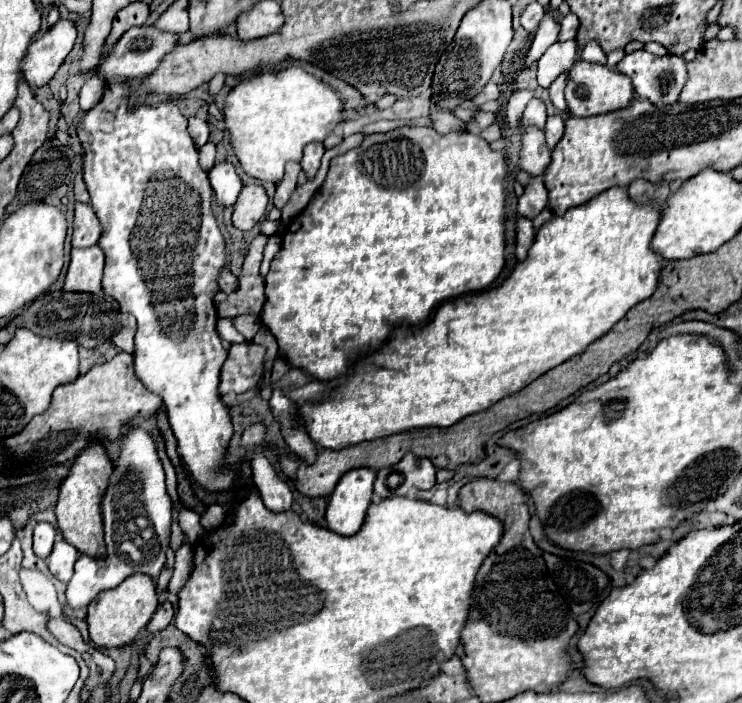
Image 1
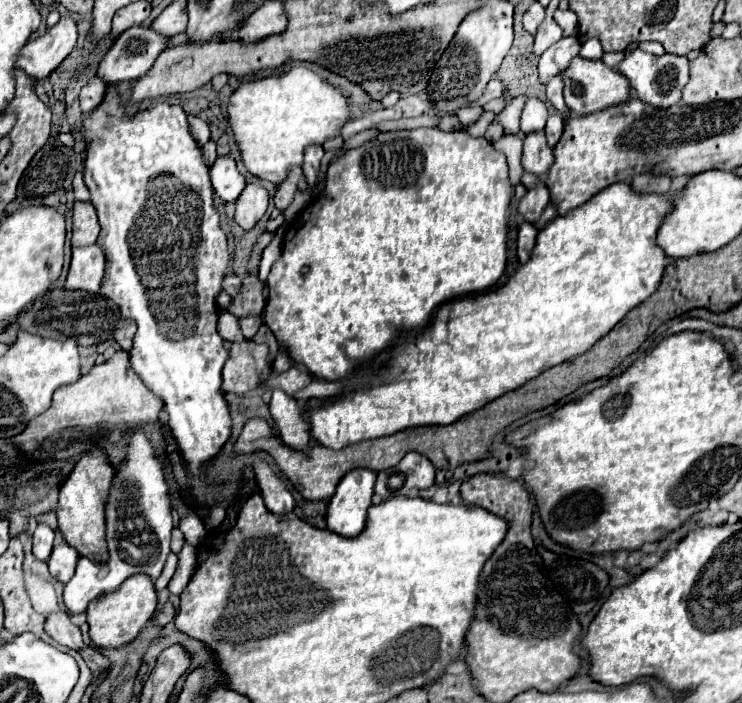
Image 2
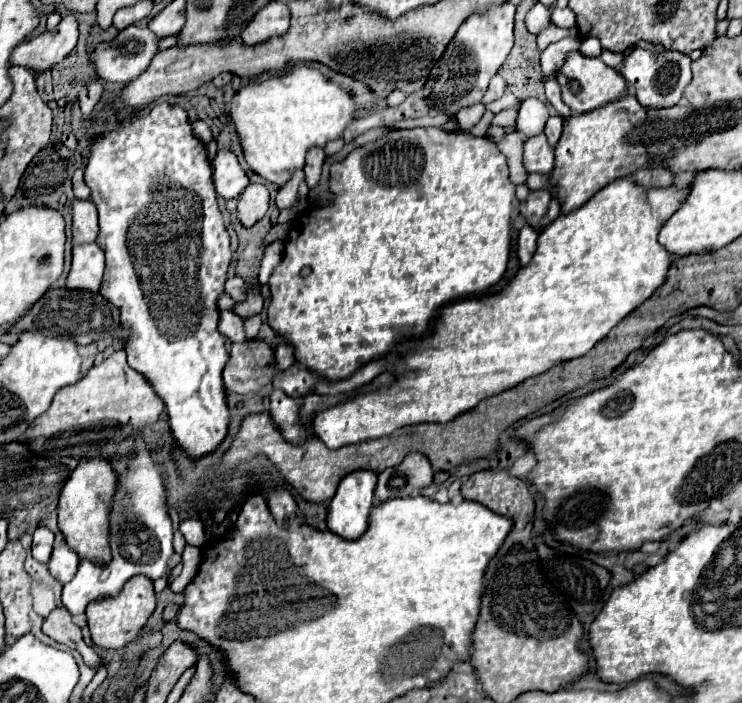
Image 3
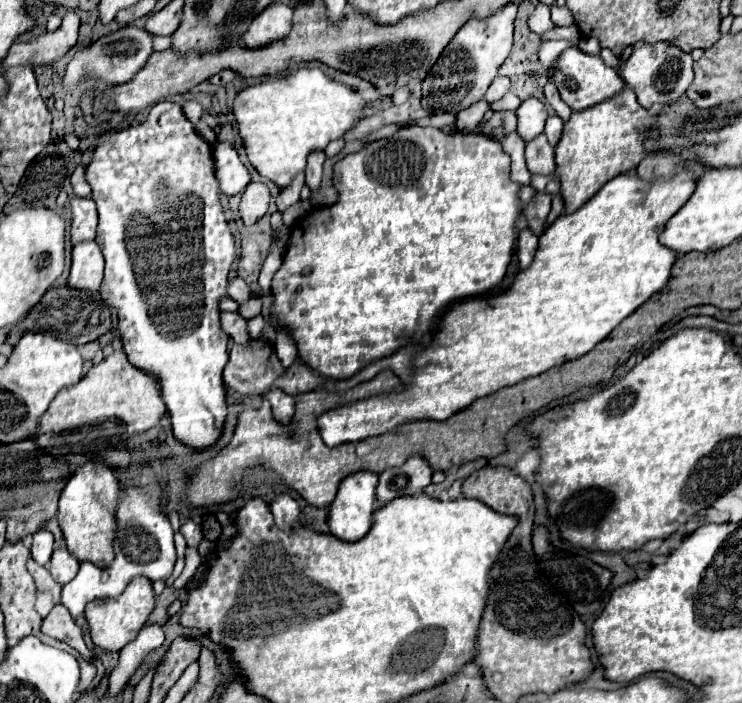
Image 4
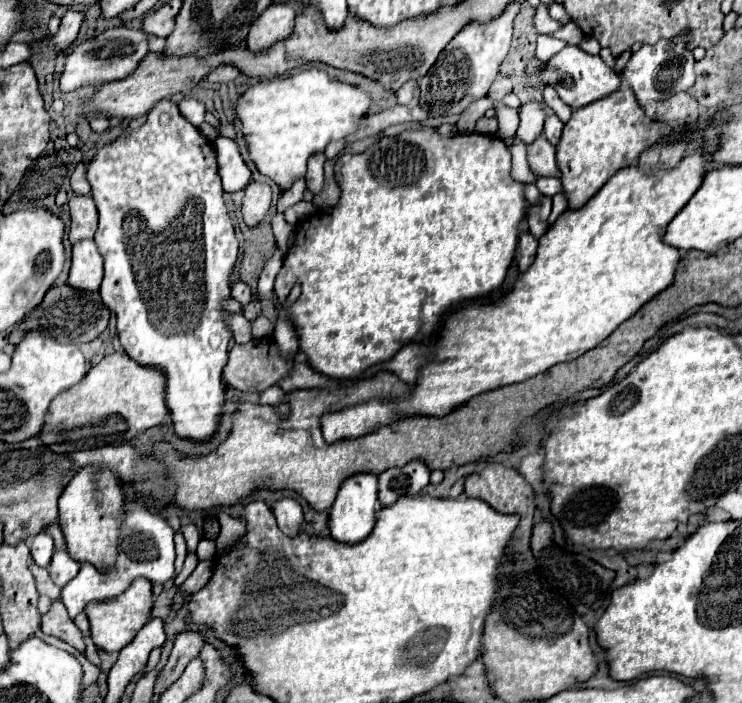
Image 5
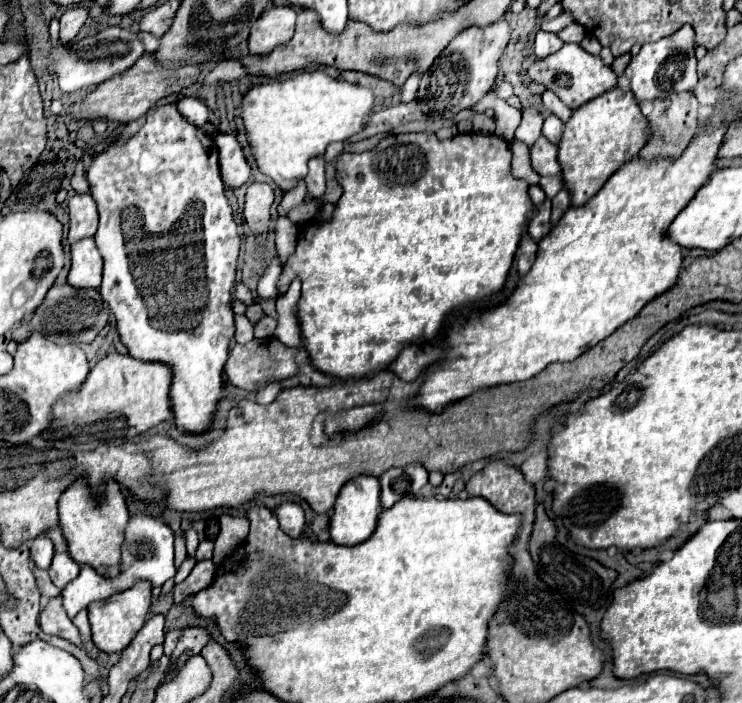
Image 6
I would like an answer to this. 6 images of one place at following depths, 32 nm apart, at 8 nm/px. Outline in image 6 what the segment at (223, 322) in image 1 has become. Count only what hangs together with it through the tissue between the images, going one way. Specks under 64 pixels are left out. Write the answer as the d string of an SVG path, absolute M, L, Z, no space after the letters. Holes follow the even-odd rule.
M236 316L234 324L236 324L236 336L234 336L236 342L250 342L254 338L254 326L246 316Z

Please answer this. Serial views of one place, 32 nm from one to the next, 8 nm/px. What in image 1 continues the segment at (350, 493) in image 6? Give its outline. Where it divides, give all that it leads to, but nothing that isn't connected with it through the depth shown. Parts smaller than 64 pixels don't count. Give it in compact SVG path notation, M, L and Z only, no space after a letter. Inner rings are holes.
M356 468L340 478L326 508L326 522L332 532L352 536L362 528L372 502L374 480L376 472L370 468Z

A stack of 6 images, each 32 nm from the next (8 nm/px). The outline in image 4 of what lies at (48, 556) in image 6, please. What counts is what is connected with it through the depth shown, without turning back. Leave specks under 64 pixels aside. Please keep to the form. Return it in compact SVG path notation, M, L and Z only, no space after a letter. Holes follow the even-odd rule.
M40 530L34 534L34 542L32 542L32 558L40 564L40 566L46 566L50 556L52 556L52 544L54 544L54 538L48 530Z

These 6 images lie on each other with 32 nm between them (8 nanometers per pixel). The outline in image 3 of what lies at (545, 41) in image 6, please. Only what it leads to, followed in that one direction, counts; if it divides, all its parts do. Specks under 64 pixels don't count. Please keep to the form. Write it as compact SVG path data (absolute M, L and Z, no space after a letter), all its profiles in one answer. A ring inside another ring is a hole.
M554 42L554 44L548 44L548 48L544 48L544 52L540 54L540 66L542 66L542 72L546 78L554 76L560 68L560 64L564 62L564 56L570 52L570 50L578 50L580 48L580 42Z

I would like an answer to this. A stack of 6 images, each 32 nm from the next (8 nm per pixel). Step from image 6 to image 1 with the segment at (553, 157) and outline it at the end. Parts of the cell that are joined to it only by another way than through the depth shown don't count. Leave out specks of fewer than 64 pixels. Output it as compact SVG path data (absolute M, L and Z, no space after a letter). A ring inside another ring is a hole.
M520 128L522 134L522 150L520 150L520 168L532 176L544 174L548 168L552 154L546 146L544 132L538 128Z

